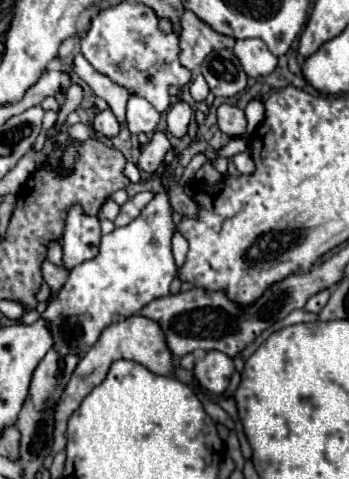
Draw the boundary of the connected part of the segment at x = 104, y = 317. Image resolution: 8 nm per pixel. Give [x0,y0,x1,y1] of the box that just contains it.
[22,192,178,354]

